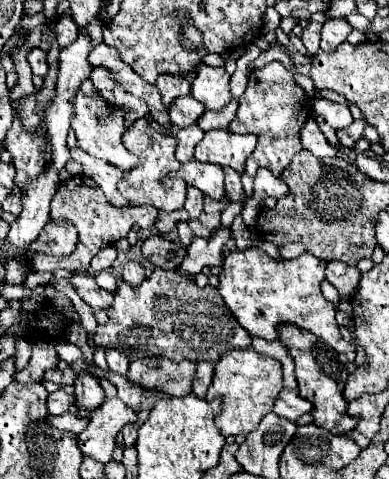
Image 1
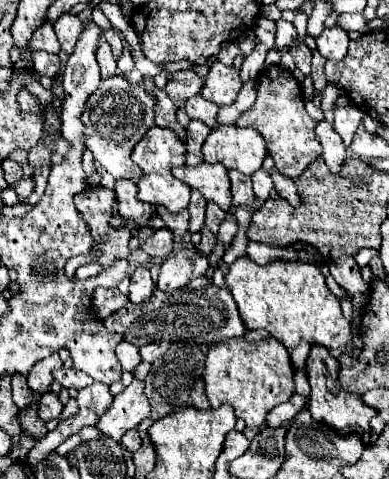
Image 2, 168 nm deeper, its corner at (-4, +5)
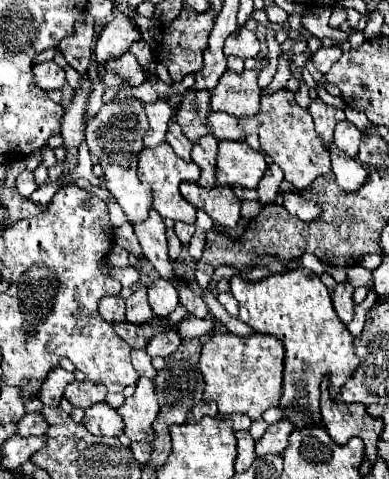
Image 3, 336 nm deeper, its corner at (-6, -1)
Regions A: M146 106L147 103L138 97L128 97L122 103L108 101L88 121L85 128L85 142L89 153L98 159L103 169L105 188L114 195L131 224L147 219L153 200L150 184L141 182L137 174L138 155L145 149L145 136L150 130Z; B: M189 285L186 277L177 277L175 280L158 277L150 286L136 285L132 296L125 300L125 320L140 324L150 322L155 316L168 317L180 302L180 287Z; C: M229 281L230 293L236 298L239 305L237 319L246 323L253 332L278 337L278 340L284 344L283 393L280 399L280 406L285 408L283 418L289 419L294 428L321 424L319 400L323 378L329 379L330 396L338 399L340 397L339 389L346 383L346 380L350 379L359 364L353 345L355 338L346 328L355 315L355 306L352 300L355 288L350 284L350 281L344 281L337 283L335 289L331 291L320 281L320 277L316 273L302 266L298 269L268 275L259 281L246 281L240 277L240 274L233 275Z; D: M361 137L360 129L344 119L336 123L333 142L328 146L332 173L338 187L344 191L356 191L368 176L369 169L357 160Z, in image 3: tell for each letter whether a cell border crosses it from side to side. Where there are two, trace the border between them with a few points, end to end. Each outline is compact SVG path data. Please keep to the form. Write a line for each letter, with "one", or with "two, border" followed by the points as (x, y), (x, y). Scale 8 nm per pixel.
A: one
B: two, border (147, 286), (147, 303), (155, 315)
C: two, border (332, 291), (330, 296), (333, 309), (337, 317), (345, 325)
D: two, border (332, 142), (344, 153), (356, 158)

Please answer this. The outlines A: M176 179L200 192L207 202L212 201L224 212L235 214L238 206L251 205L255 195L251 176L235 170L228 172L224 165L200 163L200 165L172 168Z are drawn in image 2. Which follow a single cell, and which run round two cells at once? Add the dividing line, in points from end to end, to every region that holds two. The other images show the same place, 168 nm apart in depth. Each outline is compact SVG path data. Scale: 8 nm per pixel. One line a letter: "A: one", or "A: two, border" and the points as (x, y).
A: two, border (229, 172), (228, 178), (232, 201), (229, 211)

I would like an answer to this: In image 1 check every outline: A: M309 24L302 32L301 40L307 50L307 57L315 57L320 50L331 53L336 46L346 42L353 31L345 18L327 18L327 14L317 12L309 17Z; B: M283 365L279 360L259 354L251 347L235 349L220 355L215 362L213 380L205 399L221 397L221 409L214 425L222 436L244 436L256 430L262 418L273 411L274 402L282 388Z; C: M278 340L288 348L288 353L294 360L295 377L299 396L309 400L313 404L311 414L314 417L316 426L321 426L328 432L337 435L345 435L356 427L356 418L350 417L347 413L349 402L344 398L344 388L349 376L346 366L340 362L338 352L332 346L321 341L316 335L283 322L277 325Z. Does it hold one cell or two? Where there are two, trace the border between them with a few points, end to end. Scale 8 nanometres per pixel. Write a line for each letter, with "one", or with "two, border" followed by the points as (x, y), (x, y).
A: two, border (327, 18), (321, 25), (319, 40), (319, 47), (321, 49)
B: one
C: one

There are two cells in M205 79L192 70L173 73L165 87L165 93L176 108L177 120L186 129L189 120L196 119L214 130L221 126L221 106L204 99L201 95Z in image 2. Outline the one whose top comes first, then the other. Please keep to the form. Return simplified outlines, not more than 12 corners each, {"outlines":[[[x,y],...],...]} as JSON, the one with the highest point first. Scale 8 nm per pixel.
{"outlines":[[[192,70],[173,73],[165,93],[182,128],[186,101],[201,94],[205,79]],[[201,94],[189,98],[189,120],[201,121],[212,130],[221,126],[221,106]]]}

